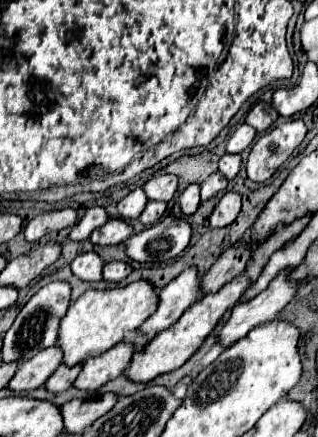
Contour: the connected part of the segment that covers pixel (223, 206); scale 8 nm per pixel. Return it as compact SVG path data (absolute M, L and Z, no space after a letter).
M229 191L219 199L217 207L213 209L213 213L209 217L209 223L211 223L211 227L227 227L229 223L233 223L237 219L239 211L241 211L241 195Z

